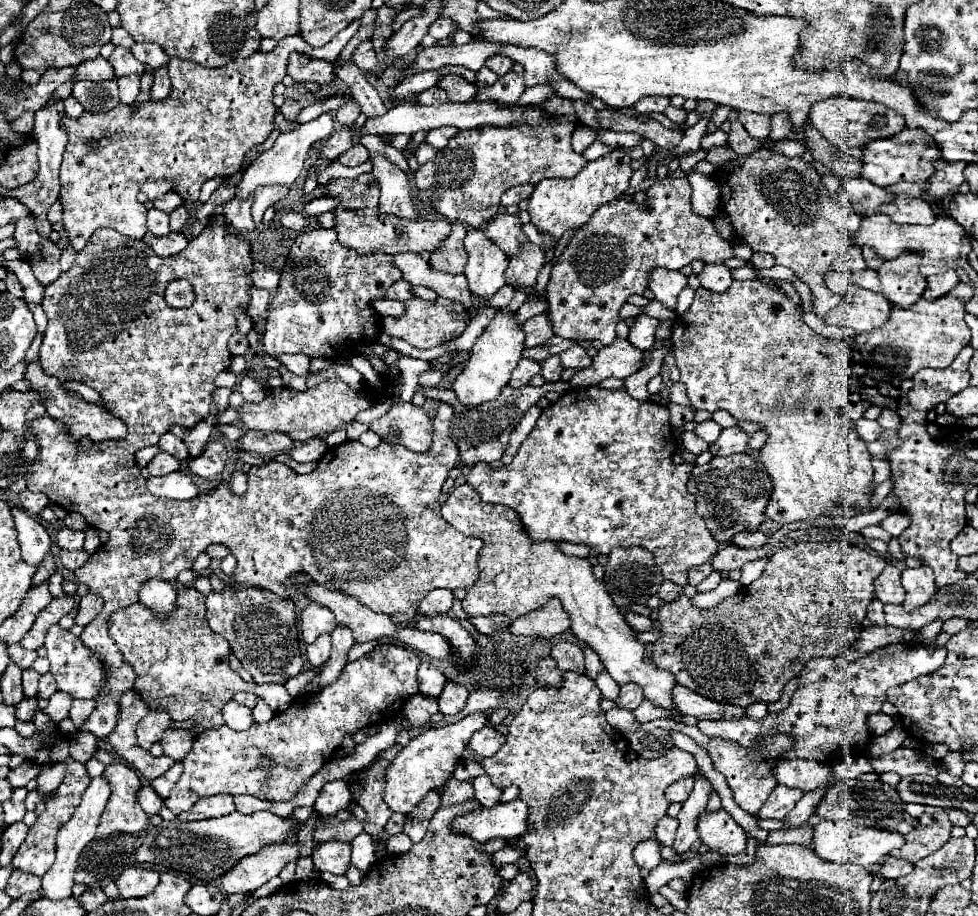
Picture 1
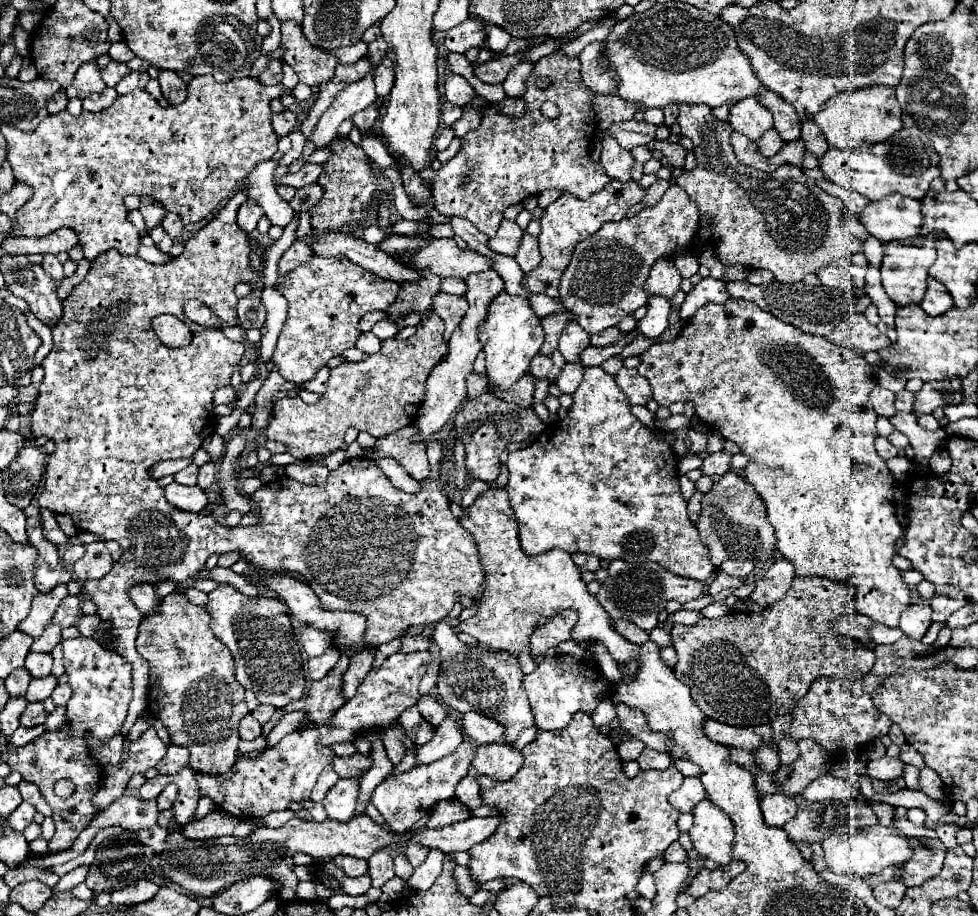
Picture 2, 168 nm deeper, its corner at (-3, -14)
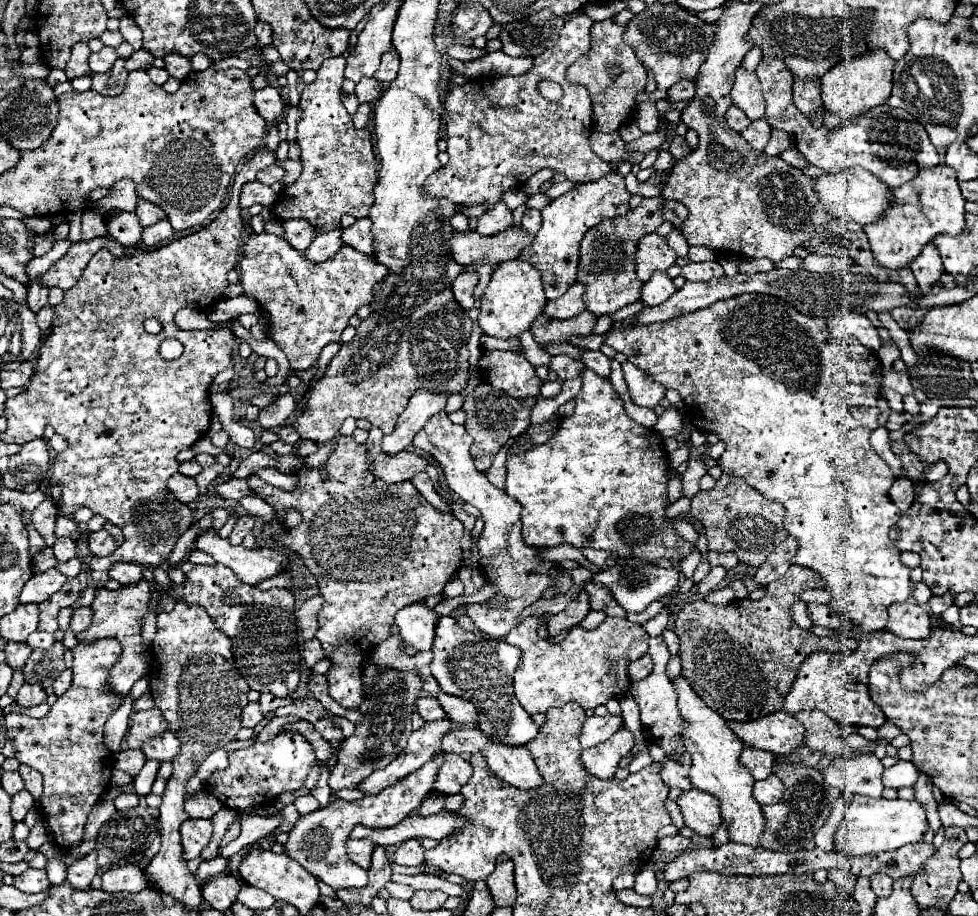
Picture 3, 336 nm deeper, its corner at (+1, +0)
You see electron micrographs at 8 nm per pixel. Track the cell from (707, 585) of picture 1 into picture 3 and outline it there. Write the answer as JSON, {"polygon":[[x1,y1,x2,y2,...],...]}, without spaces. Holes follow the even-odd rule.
{"polygon":[[729,586,727,588,717,588,709,596,705,596,703,600,709,602,709,604,729,604,729,602,735,600,735,592]]}

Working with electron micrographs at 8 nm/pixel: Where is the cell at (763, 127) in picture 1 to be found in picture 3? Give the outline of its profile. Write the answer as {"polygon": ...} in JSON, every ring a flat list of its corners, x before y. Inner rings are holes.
{"polygon":[[737,68,731,100,735,106,739,106,749,120,759,120,765,114,765,100,761,94,761,84,755,74,745,72,743,68]]}

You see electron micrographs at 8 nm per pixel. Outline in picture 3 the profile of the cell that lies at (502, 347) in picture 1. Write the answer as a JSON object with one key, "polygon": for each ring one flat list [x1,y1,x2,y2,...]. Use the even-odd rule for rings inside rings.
{"polygon":[[521,260,501,262,495,268,495,272,491,276,491,282,481,296,481,306,479,306,479,318,477,320,481,324,481,330,487,336,509,340,513,336,521,336,523,332,531,330,531,324,543,314,545,302,547,302,547,298,543,294,539,270,535,270,531,264,521,262]]}

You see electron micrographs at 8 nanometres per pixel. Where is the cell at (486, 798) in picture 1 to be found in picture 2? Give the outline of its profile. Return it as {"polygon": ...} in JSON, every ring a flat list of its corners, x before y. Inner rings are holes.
{"polygon":[[467,774,465,780,461,780,461,784,457,784,455,798,461,804,465,804,467,808,477,808,477,806,483,804,481,798,479,798,479,784,477,784,477,780,471,774]]}

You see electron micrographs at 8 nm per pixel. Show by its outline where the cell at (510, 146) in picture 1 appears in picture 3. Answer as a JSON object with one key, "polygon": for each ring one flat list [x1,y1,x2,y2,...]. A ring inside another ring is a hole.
{"polygon":[[575,16,571,18,557,40,557,44,549,50,545,50,541,56,533,58,533,68,521,76,503,76,503,78,479,78,477,82,469,82,465,86,455,86,449,90,445,100,447,110,447,154,449,162,447,166,439,168,425,180,425,192,431,198,447,198,453,204,467,204,467,206,479,206,483,204,487,210,491,210,493,204,501,200,501,194,509,188,523,186,533,174,537,174,543,168,551,168,553,172,565,174,571,182,595,182,607,172,613,170,613,166,605,160,601,160,589,146,589,136,593,132,593,104,589,98,589,90,583,84,569,84,565,78,565,68,571,66,581,54,589,50,591,38,589,28,593,20,587,16],[541,80,553,80,563,86,563,98,559,102,547,102,539,90,537,84]]}

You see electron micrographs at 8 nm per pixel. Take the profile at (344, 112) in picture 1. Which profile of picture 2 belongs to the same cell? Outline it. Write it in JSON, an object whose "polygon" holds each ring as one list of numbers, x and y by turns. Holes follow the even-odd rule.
{"polygon":[[377,98,369,108,361,110,361,112,357,112,357,114,353,116,353,124,355,124,359,130,367,132,367,130,373,128,375,120,379,118,379,108,381,108,381,106,379,106,379,100,381,100,381,98]]}

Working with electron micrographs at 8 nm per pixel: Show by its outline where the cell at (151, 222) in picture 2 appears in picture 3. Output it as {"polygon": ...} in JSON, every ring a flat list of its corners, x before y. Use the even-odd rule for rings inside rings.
{"polygon":[[131,178,119,180,113,184,113,188,109,190,109,194,105,198,101,198,95,208,97,212,105,214,109,210,135,210,137,208,137,190,135,190,135,182]]}

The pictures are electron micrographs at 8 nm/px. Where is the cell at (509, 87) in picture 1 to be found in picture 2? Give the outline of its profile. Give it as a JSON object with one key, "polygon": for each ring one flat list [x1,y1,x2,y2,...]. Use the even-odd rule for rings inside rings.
{"polygon":[[519,62,513,70,509,70,507,78,503,80,503,88,505,88,505,94,511,96,511,98,517,98,521,96,521,92,525,92,525,80,529,78,533,70,533,62]]}

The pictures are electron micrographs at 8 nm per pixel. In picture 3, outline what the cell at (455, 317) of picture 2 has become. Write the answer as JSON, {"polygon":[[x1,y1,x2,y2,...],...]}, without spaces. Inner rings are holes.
{"polygon":[[463,272,463,274,459,274,455,280,453,280,453,296,455,296,455,302,465,310,465,312,469,312,471,308,473,308,473,304,475,304,475,300,473,300,473,288,475,288,475,284,479,282,479,276,477,276,477,272]]}

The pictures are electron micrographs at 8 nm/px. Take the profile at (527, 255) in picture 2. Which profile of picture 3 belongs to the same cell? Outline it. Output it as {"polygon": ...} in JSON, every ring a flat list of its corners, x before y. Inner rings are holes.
{"polygon":[[527,210,523,214,523,220,521,220,521,228,525,230,525,234,535,236,539,226,541,226,541,212,539,210]]}

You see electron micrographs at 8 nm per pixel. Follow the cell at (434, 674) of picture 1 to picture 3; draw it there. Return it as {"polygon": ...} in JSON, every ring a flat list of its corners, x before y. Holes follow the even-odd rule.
{"polygon":[[421,696,421,698,417,698,417,712,427,722,447,718,447,714,443,712,443,708,439,706,439,700,435,696]]}

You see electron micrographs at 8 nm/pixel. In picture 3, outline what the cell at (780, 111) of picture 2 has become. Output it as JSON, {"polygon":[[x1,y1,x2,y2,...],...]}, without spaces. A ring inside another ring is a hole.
{"polygon":[[761,60,755,74,763,86,763,98,767,102,765,120,771,124,771,128,789,132,795,138,797,150,807,158,809,164,823,168,831,174,861,166,873,172,883,182,889,182,889,186,901,186,903,182,915,178,923,166,927,166,921,162,925,158,927,148,923,146,923,126,919,126,919,122,905,110,897,110,883,104,869,110,867,116,857,118,857,122,847,122,845,126,839,126,835,130,827,130,823,126,813,128,809,118,803,118,803,114,797,112,797,108,793,106,793,76,789,74,789,70,785,70,785,66,781,66,781,62]]}

